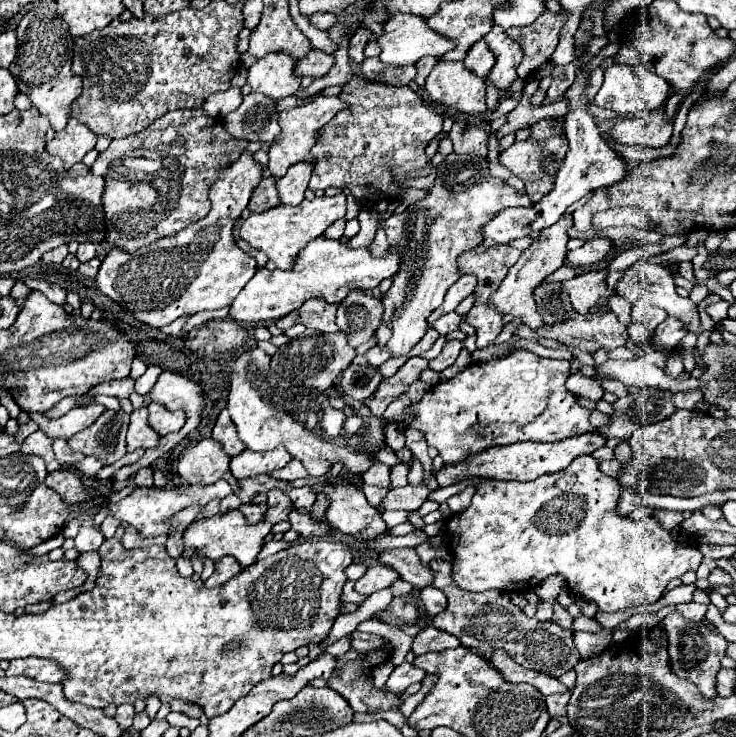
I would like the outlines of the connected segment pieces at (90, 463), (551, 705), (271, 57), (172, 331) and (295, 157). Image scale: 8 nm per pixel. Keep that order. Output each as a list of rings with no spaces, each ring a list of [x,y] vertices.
[[[87,456],[83,462],[75,464],[75,468],[77,468],[81,474],[85,474],[85,476],[95,476],[103,466],[105,466],[103,460],[99,460],[99,458],[95,458],[95,456]]]
[[[569,692],[565,694],[555,694],[555,696],[547,696],[545,698],[545,704],[547,704],[547,710],[551,716],[561,716],[565,714],[565,704],[569,702]]]
[[[267,54],[249,68],[247,84],[255,92],[279,102],[281,98],[295,94],[301,84],[301,78],[295,78],[293,68],[295,64],[287,54]]]
[[[190,315],[182,316],[173,321],[168,326],[163,327],[161,331],[164,332],[165,334],[169,334],[169,336],[175,336],[175,337],[177,337],[178,335],[180,336],[184,324],[190,317],[191,317]]]
[[[319,96],[311,104],[295,106],[291,110],[287,110],[287,112],[281,112],[279,114],[281,134],[269,146],[269,164],[267,164],[267,168],[271,170],[271,176],[281,178],[289,170],[289,166],[293,166],[297,162],[315,162],[313,156],[309,154],[309,150],[315,144],[317,130],[323,124],[327,124],[339,110],[343,110],[343,102],[337,96]]]

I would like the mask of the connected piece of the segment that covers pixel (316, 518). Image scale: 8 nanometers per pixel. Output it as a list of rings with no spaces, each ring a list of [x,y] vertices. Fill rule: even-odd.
[[[319,496],[319,498],[315,500],[315,504],[313,504],[311,512],[309,512],[309,516],[311,516],[311,520],[313,520],[313,522],[321,522],[321,520],[323,520],[325,506],[327,506],[327,498],[325,498],[325,496]]]

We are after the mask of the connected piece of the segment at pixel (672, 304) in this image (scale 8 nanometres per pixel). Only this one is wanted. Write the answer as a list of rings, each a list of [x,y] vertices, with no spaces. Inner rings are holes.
[[[637,260],[633,262],[629,268],[623,270],[623,276],[617,280],[617,286],[615,286],[615,294],[623,296],[625,300],[629,302],[635,302],[639,300],[641,296],[647,296],[647,300],[653,304],[653,306],[659,306],[663,308],[669,316],[675,316],[679,318],[679,322],[695,336],[701,336],[703,334],[703,324],[701,324],[701,318],[699,318],[699,308],[697,304],[691,300],[691,298],[683,298],[675,292],[675,282],[673,282],[673,276],[671,276],[671,268],[663,266],[663,264],[653,264],[649,260]]]

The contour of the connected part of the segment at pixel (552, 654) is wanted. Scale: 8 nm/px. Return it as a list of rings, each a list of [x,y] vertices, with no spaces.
[[[433,560],[431,570],[435,574],[433,586],[445,592],[449,606],[433,618],[433,624],[439,630],[445,630],[461,640],[461,644],[475,654],[489,654],[491,650],[505,650],[511,654],[515,662],[519,662],[523,668],[559,678],[561,674],[569,672],[575,668],[575,664],[581,660],[579,650],[573,644],[573,634],[569,630],[563,630],[557,626],[553,620],[541,622],[537,618],[527,618],[521,608],[517,608],[509,592],[503,590],[487,590],[487,592],[469,592],[459,588],[449,570],[451,562],[449,560]]]

